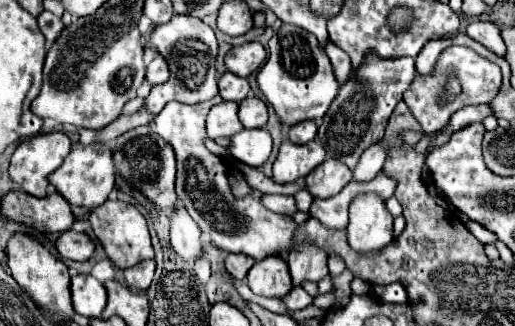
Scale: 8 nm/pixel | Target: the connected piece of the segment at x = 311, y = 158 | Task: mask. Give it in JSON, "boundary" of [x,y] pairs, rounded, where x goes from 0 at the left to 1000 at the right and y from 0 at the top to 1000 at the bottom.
{"boundary":[[[617,426],[598,445],[575,445],[551,433],[544,445],[544,469],[532,494],[532,537],[536,561],[571,561],[594,543],[610,512],[617,512],[633,482],[633,463]]]}

